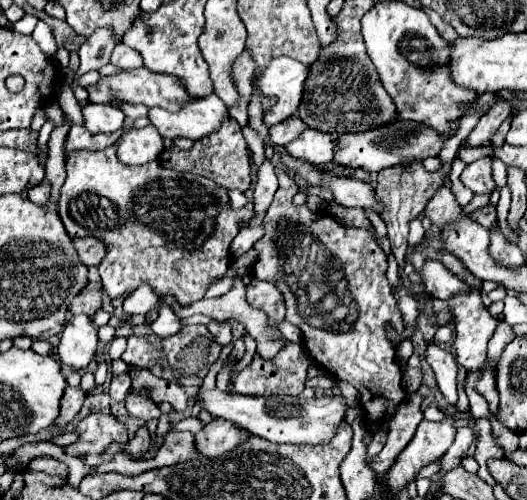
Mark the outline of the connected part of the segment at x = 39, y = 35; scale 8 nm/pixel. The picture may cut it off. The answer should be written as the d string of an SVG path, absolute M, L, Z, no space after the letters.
M38 21L38 25L36 25L36 29L34 29L34 33L32 33L32 39L40 45L40 49L48 55L48 57L54 57L54 53L56 53L56 41L54 41L54 37L52 37L52 29L44 23L44 21Z

